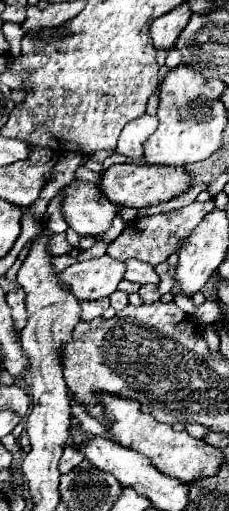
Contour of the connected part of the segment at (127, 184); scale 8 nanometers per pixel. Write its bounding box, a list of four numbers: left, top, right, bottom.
[99,165,193,207]

